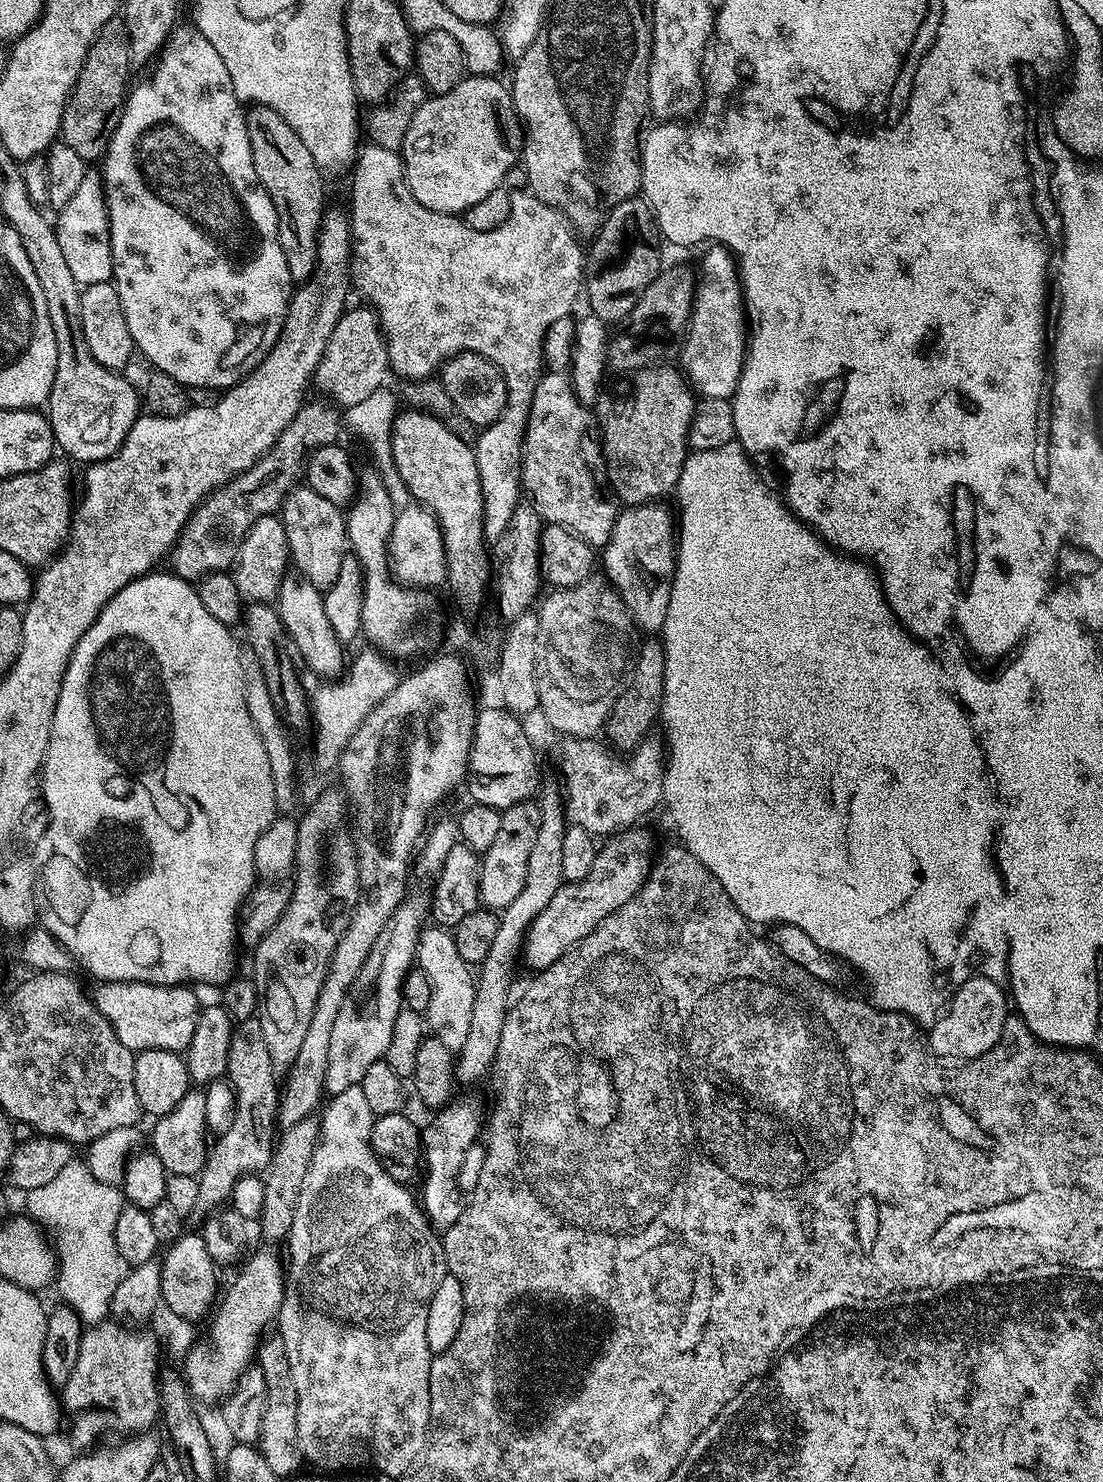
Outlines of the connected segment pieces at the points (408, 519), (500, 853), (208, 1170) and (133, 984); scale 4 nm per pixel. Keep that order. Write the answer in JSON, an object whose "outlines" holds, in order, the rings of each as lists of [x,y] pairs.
{"outlines":[[[[418,503],[403,505],[396,513],[392,534],[388,539],[388,558],[395,579],[404,586],[436,590],[448,578],[448,562],[444,539],[438,522],[427,506]]],[[[535,803],[515,804],[501,811],[502,827],[494,837],[494,846],[482,853],[480,861],[480,902],[489,910],[501,910],[511,905],[526,883],[530,850],[540,826],[540,810]]],[[[259,1019],[239,1021],[232,1034],[226,1073],[226,1079],[236,1095],[236,1113],[234,1122],[230,1122],[230,1126],[217,1139],[220,1141],[211,1145],[204,1171],[198,1177],[198,1209],[201,1213],[211,1214],[227,1205],[238,1178],[263,1173],[272,1163],[272,1150],[278,1136],[276,1111],[281,1093],[275,1078],[270,1050],[266,1050]]],[[[110,980],[95,985],[94,999],[98,1010],[114,1026],[114,1034],[133,1053],[146,1050],[170,1050],[181,1054],[188,1051],[190,1040],[194,1036],[198,1024],[202,1001],[195,996],[193,989],[188,986],[169,986],[166,984],[143,984],[141,980]]]]}

